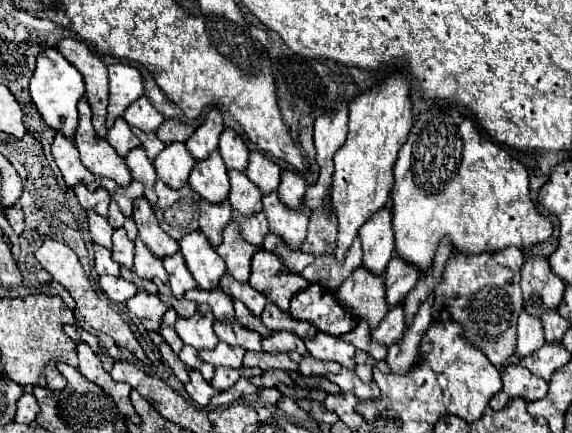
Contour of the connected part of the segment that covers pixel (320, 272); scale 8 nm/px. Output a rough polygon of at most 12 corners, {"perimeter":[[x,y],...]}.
{"perimeter":[[353,240],[343,262],[321,254],[301,276],[335,292],[361,266],[361,240]]}

